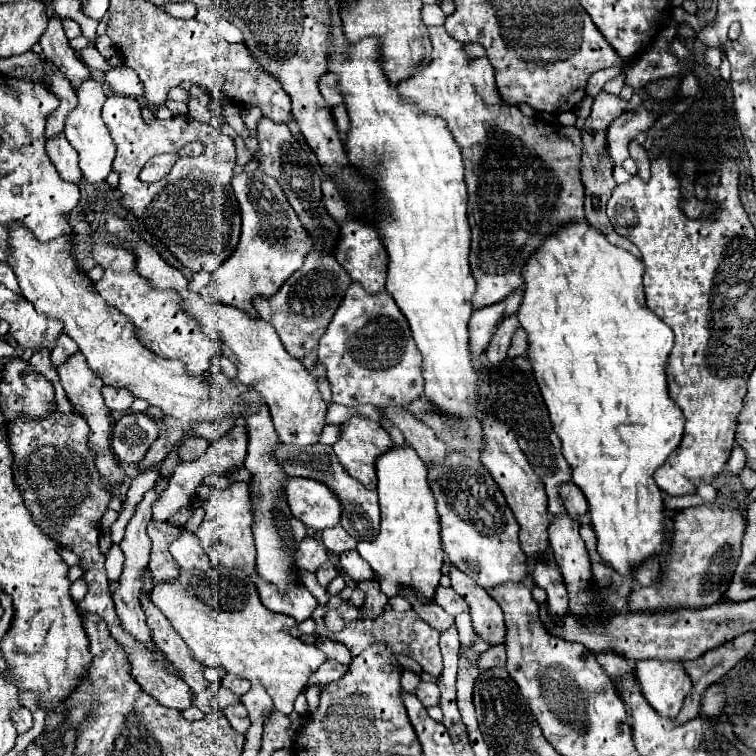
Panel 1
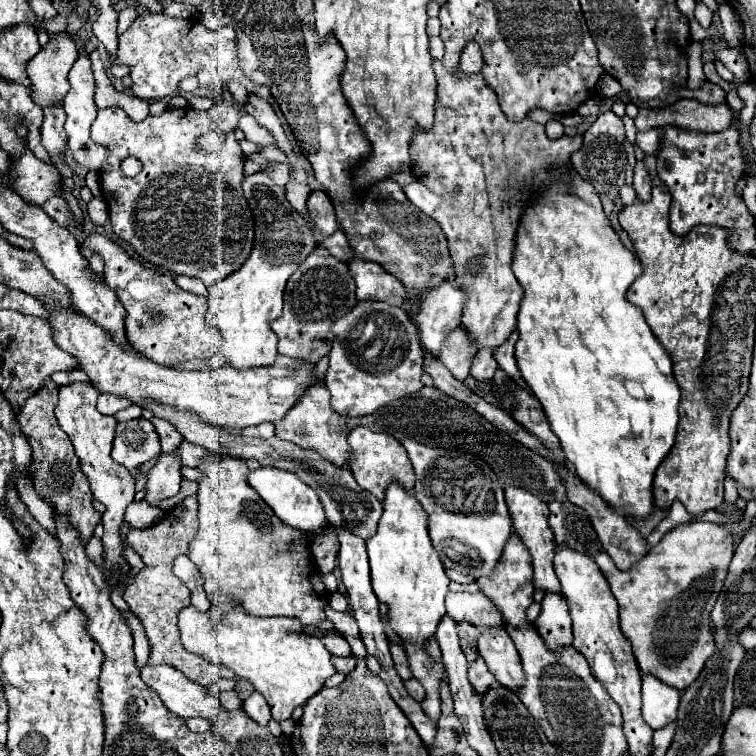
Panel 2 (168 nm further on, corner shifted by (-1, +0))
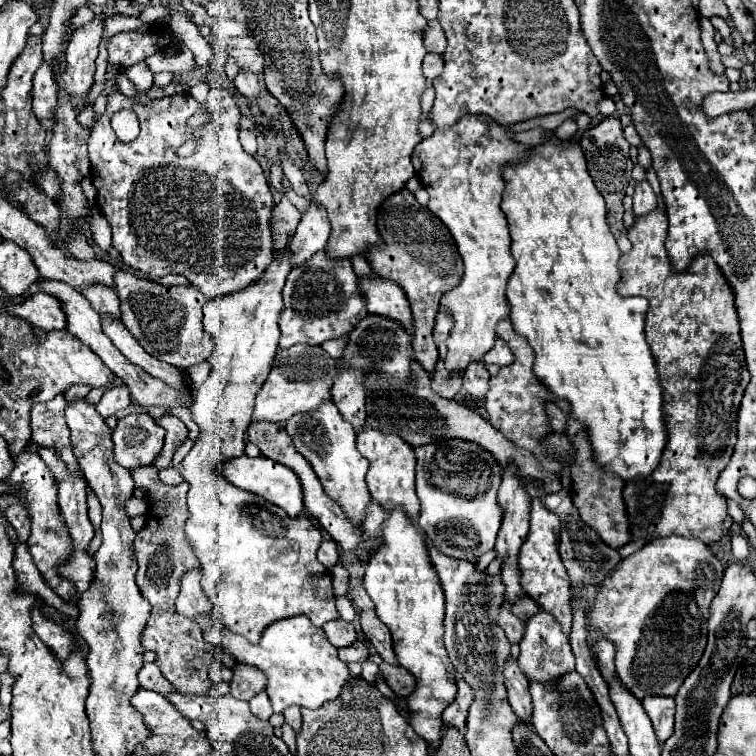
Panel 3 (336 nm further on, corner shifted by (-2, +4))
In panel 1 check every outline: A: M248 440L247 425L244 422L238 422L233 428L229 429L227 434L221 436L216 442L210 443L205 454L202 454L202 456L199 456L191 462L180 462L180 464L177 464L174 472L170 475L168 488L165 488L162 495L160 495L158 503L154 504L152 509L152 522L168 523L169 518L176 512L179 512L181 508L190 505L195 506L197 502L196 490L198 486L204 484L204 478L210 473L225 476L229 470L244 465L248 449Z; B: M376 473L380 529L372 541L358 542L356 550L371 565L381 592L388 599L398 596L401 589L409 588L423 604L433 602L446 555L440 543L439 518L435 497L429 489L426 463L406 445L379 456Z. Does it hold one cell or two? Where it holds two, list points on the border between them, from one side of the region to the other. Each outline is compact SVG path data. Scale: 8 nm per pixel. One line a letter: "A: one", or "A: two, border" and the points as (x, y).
A: one
B: one

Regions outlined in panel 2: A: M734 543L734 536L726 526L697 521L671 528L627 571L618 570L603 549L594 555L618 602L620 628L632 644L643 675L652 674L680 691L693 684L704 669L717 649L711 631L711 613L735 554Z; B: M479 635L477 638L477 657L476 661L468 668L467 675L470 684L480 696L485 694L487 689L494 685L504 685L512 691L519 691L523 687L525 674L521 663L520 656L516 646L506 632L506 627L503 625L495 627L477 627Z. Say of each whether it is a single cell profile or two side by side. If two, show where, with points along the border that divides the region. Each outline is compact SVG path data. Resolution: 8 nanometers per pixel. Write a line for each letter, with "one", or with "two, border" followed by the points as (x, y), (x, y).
A: one
B: two, border (479, 657), (483, 659), (485, 666), (495, 677), (497, 684)

